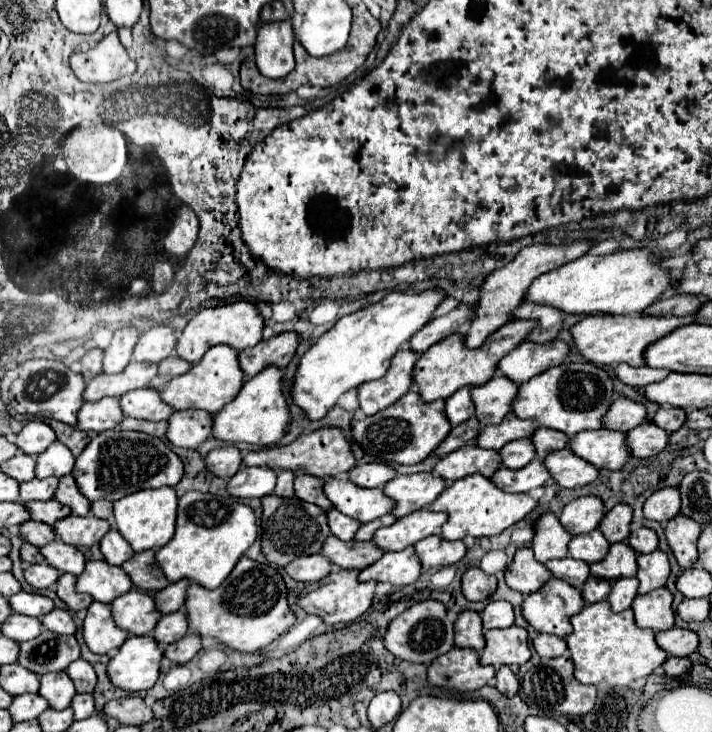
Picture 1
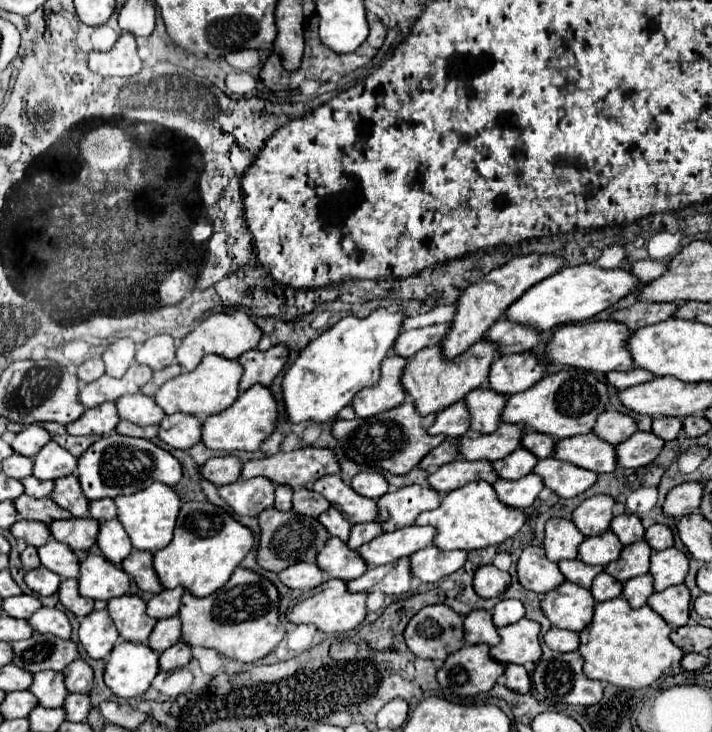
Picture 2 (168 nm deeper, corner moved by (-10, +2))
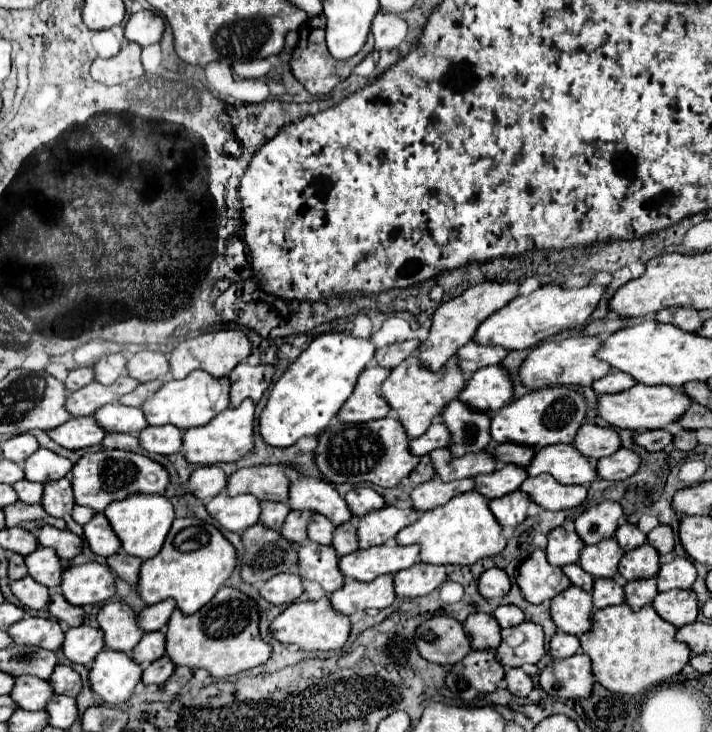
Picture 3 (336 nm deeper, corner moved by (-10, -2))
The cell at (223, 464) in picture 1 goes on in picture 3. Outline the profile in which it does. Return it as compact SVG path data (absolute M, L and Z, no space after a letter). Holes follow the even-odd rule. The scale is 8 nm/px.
M197 467L191 477L189 477L189 493L195 495L197 499L211 499L219 495L227 485L227 475L223 473L221 467Z

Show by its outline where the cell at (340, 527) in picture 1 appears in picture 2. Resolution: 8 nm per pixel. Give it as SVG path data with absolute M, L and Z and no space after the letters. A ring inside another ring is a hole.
M335 507L327 509L327 513L321 513L319 521L325 525L325 529L333 537L339 537L341 541L349 539L349 535L351 535L351 521L347 521L339 509L335 509Z

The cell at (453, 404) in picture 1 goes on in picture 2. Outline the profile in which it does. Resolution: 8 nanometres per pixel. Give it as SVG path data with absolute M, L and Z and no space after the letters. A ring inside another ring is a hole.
M457 401L455 405L449 405L447 409L437 413L437 421L429 427L431 435L443 433L447 437L459 437L465 435L471 425L471 413L467 411L465 401Z

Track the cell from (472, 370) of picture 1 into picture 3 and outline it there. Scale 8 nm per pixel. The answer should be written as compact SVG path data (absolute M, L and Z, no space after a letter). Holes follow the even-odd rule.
M417 355L407 357L401 365L391 369L389 377L381 385L381 397L387 401L387 405L397 413L397 419L401 421L405 433L409 439L415 439L427 431L431 425L431 419L439 415L439 409L447 405L447 401L455 399L459 395L459 389L463 387L463 375L457 365L457 357L451 357L445 367L437 373L425 369L421 361L417 361Z

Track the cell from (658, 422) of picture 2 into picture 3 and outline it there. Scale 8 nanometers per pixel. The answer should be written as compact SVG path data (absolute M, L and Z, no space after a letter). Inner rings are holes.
M659 429L659 431L643 431L643 433L637 433L633 437L635 445L643 447L645 451L663 451L669 443L671 443L671 433L665 431L665 429Z

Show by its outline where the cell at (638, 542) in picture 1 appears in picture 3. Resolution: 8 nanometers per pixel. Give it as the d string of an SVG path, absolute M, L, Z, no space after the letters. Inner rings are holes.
M657 525L649 535L647 543L659 551L659 555L669 555L673 551L673 531L669 525Z

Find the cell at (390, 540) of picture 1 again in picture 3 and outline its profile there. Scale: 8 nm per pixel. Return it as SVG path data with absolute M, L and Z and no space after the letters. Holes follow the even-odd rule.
M389 543L343 555L339 559L339 571L343 573L345 579L367 583L379 575L395 575L397 571L415 565L417 559L419 549L415 549L415 545L399 547L395 543Z

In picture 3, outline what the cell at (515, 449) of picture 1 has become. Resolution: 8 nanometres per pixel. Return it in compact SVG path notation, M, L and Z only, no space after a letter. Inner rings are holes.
M503 465L501 469L497 467L489 475L475 477L475 491L487 499L497 499L497 497L517 491L525 479L527 479L525 469L515 469L513 465Z

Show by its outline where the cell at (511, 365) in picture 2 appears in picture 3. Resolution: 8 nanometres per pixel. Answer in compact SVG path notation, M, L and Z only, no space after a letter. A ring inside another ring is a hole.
M491 365L475 371L459 393L459 401L483 413L495 413L511 403L513 385L503 367Z

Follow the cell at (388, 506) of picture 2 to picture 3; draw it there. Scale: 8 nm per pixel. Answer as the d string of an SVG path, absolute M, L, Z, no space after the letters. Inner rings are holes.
M383 507L367 517L359 519L357 525L357 541L359 549L369 549L375 545L385 545L393 541L393 537L413 521L417 521L419 513L415 509L397 509L397 507Z

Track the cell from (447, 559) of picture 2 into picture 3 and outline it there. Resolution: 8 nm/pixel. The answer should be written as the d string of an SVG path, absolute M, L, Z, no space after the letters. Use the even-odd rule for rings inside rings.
M411 565L399 573L395 573L395 595L401 599L423 597L437 589L447 579L443 565Z

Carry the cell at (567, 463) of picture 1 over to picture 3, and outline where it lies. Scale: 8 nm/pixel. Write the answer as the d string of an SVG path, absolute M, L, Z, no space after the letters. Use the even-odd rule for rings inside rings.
M549 473L539 477L529 477L519 487L533 503L547 511L565 511L581 505L587 497L587 487L583 485L559 485Z

